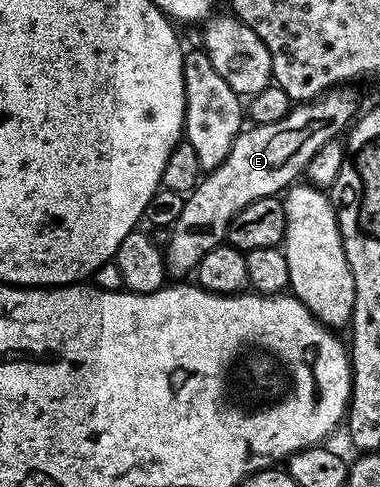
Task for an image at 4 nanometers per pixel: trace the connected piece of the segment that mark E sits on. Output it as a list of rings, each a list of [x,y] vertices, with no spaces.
[[[345,87],[340,91],[330,91],[320,97],[314,97],[311,101],[294,104],[290,108],[289,114],[283,119],[266,125],[254,124],[249,127],[253,129],[246,128],[238,135],[227,159],[223,159],[223,163],[219,163],[219,167],[208,170],[202,176],[196,189],[186,196],[183,215],[179,215],[179,219],[171,226],[169,243],[163,249],[165,267],[170,278],[188,278],[185,276],[188,273],[190,276],[196,270],[203,255],[207,255],[207,251],[211,251],[216,245],[220,245],[226,240],[231,219],[235,219],[235,215],[239,215],[239,211],[243,211],[243,207],[247,207],[247,203],[264,197],[276,197],[282,191],[288,190],[300,178],[297,176],[300,173],[302,176],[308,170],[311,155],[315,155],[315,151],[319,151],[319,147],[323,147],[323,143],[327,143],[333,137],[341,137],[350,128],[355,114],[358,112],[357,97],[351,90],[352,88]]]

